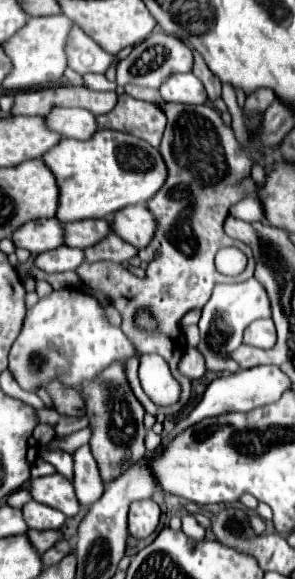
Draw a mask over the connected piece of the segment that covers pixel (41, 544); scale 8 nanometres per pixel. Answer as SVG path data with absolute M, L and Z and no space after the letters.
M28 530L28 538L30 542L34 542L34 548L40 550L40 554L44 554L48 548L52 548L62 538L62 532L60 530L46 530L46 532Z

